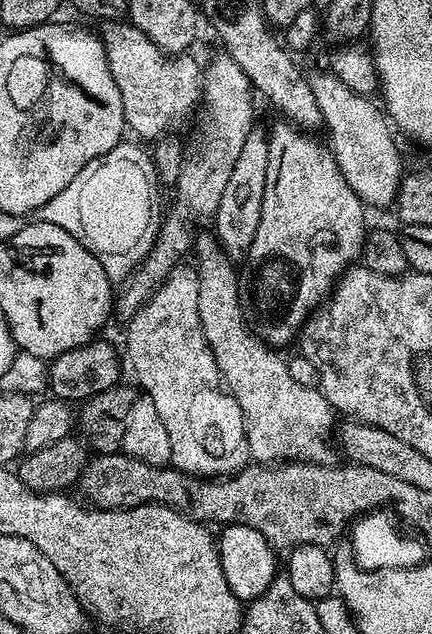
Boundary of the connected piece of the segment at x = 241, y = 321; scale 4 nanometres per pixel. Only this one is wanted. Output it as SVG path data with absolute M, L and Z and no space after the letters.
M214 235L203 236L194 241L193 244L193 260L194 267L199 269L199 289L197 290L197 314L201 318L201 330L205 334L207 339L207 347L210 348L213 358L217 362L219 372L223 375L223 383L228 392L237 402L237 406L241 406L241 414L243 415L243 421L245 422L245 434L247 435L247 441L249 442L249 450L251 451L251 460L261 464L277 464L280 462L310 462L312 464L327 464L330 461L331 448L327 445L327 439L331 436L331 427L335 424L337 419L337 413L332 408L329 401L324 398L322 391L319 388L306 388L301 386L301 382L297 382L293 379L293 374L289 374L287 369L287 360L284 357L279 357L278 351L272 350L268 345L264 344L249 327L248 317L245 315L244 305L241 303L241 296L239 300L239 280L235 277L236 268L232 261L223 252L223 247L220 246L218 239Z

